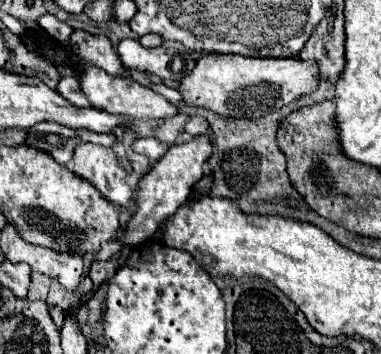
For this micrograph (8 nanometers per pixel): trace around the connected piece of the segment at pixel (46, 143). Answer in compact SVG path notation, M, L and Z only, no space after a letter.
M40 122L26 132L26 146L40 148L54 156L56 162L68 164L72 160L74 146L80 142L94 142L102 146L112 146L116 136L112 134L92 134L86 130L72 130L54 122Z

